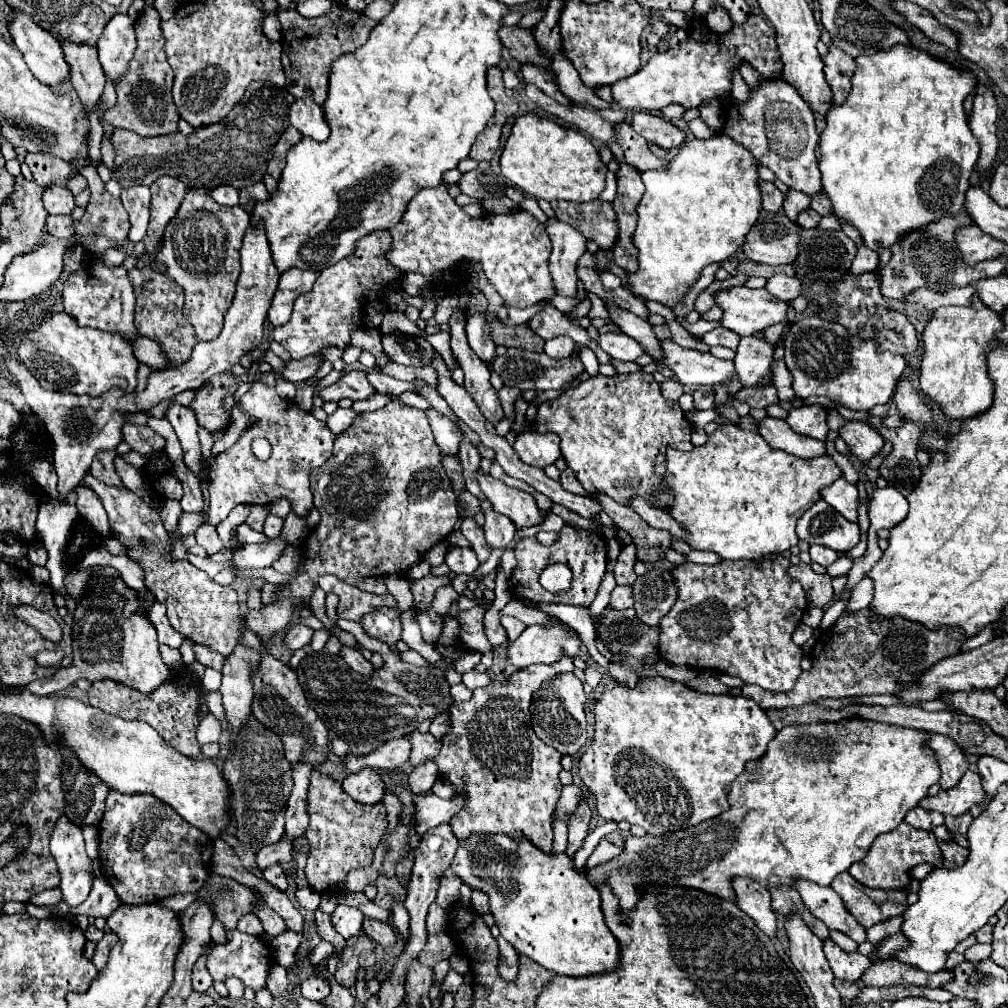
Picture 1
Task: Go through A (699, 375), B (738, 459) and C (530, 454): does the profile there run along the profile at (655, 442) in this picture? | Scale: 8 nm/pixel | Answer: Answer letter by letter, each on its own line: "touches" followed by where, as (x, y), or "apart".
A: apart
B: touches (666, 493)
C: touches (551, 432)

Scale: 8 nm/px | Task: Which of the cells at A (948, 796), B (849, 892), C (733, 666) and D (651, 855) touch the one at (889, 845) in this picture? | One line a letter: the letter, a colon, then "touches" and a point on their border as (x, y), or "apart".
A: apart
B: touches (870, 886)
C: apart
D: touches (871, 844)

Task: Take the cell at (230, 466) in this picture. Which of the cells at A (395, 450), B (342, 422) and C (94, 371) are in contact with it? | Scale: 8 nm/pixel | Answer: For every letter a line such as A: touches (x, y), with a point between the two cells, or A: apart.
A: touches (316, 468)
B: touches (329, 429)
C: apart

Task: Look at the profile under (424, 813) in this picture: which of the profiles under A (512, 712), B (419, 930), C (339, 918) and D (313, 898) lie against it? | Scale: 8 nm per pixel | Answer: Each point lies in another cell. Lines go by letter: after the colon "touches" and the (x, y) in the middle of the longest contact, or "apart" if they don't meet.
A: touches (462, 808)
B: touches (434, 827)
C: apart
D: apart

